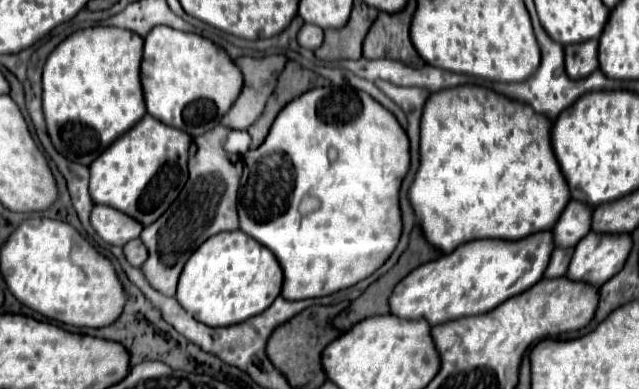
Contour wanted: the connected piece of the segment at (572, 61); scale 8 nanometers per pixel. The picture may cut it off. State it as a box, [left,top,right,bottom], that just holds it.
[565,40,599,80]

